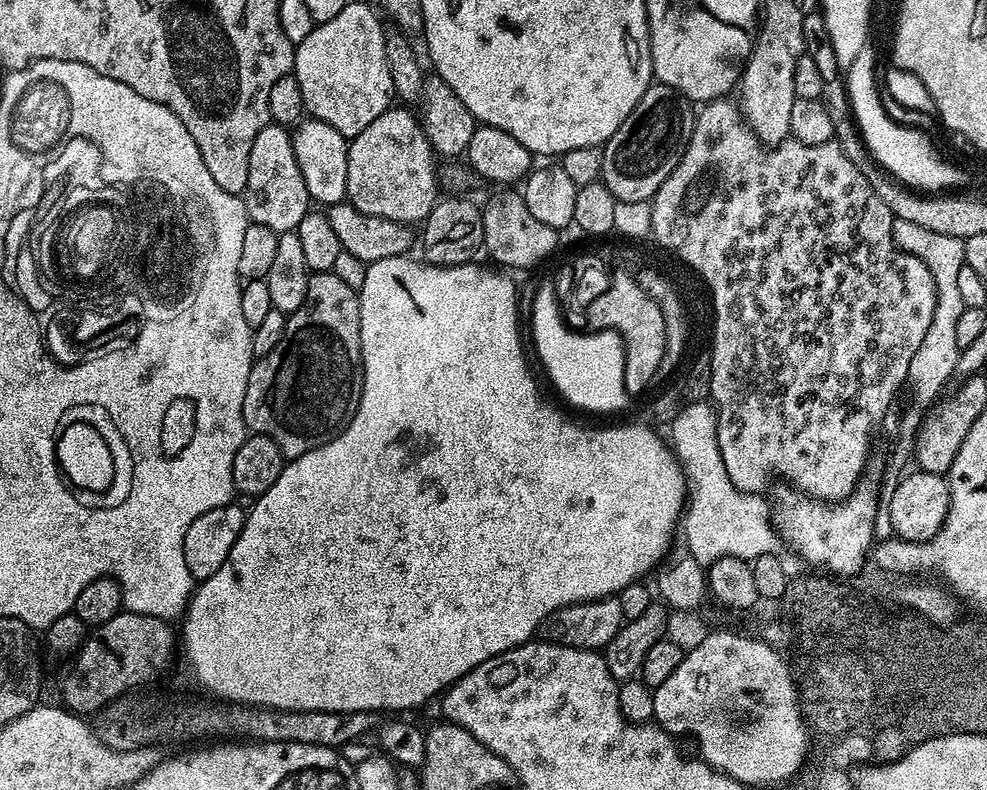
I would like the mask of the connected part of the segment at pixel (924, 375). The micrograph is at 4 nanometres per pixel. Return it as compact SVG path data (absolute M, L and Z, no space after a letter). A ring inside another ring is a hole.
M898 219L892 221L892 237L901 252L908 252L926 262L936 287L934 318L930 322L930 330L926 330L922 346L918 346L918 354L914 354L913 360L910 361L906 381L907 391L912 391L912 408L901 414L900 421L896 424L896 441L892 444L892 464L900 468L907 460L909 463L910 457L915 453L916 433L924 423L926 413L941 399L940 391L947 386L948 379L957 375L956 367L961 354L957 341L957 327L958 318L964 309L958 291L958 270L962 270L964 265L964 241L950 234L934 234L934 230L926 230L923 226L917 226L915 222Z

